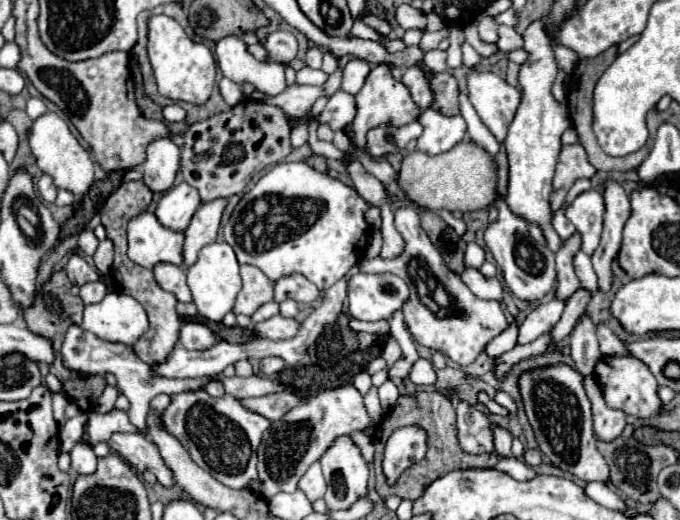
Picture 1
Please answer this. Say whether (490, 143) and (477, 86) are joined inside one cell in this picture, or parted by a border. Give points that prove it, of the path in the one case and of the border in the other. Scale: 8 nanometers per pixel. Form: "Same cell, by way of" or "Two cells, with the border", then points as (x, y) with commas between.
Two cells, with the border (468, 94), (469, 101), (475, 108), (477, 115), (485, 124), (485, 127), (495, 136), (495, 139), (498, 139), (500, 142)

